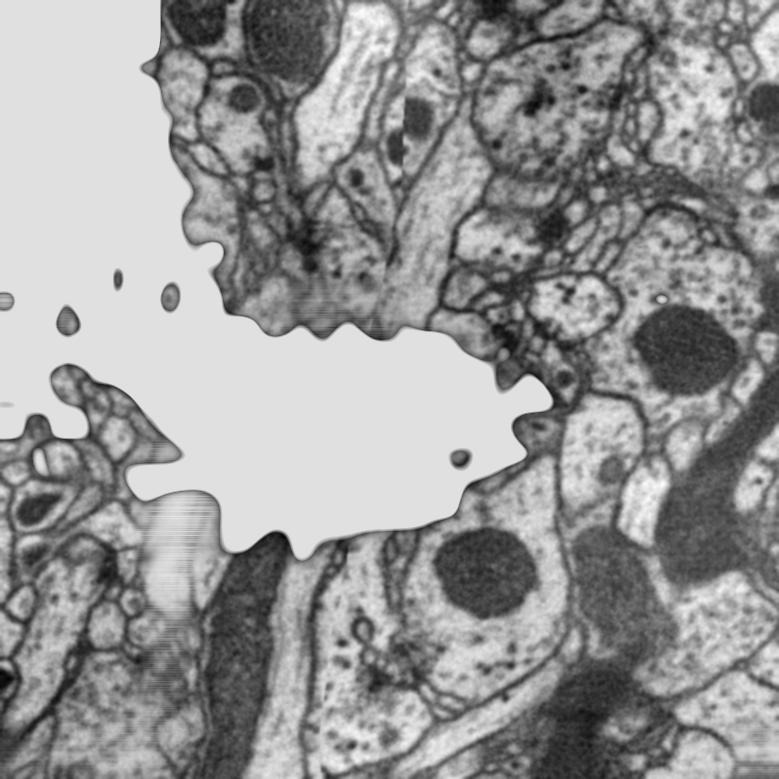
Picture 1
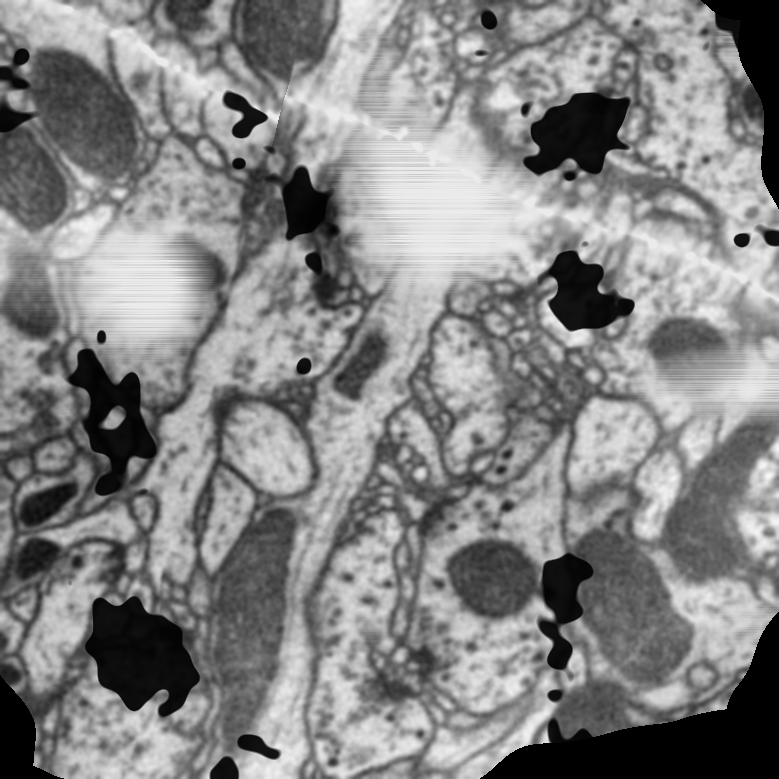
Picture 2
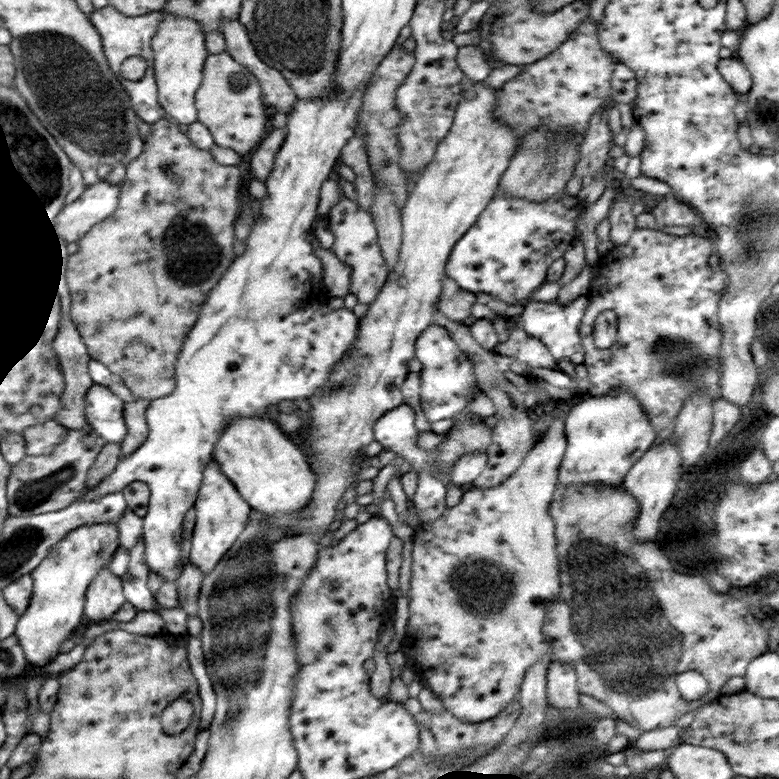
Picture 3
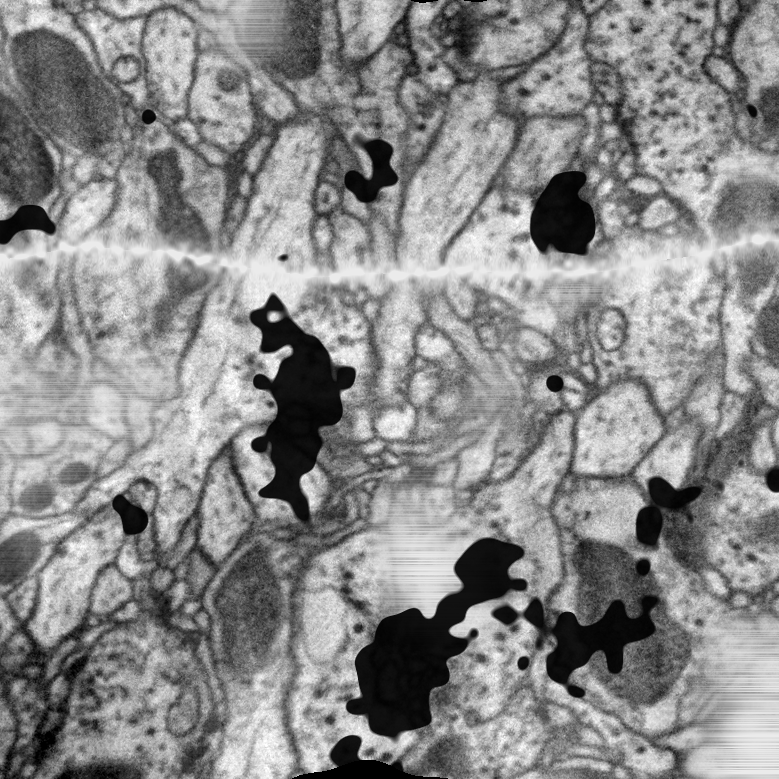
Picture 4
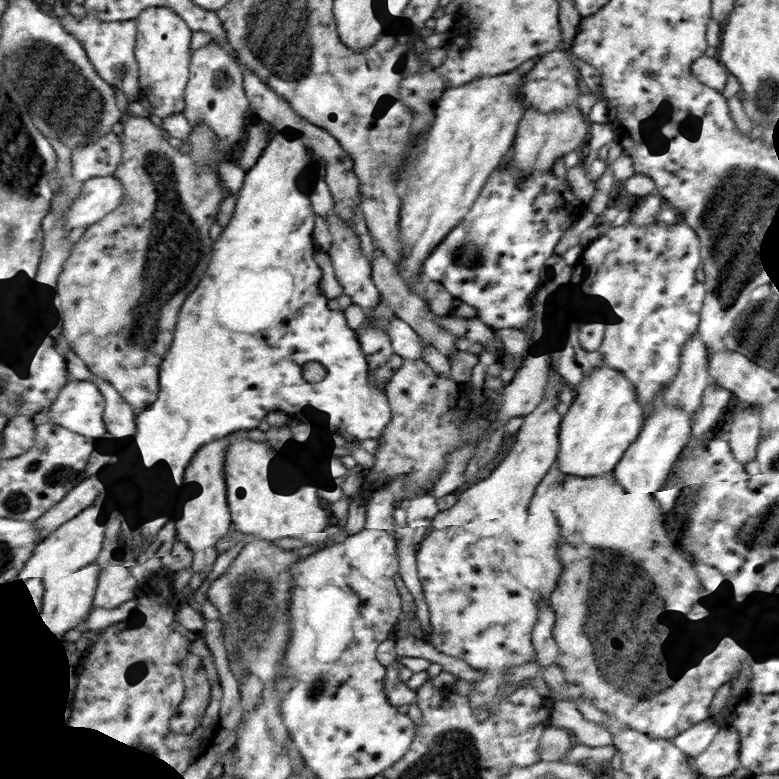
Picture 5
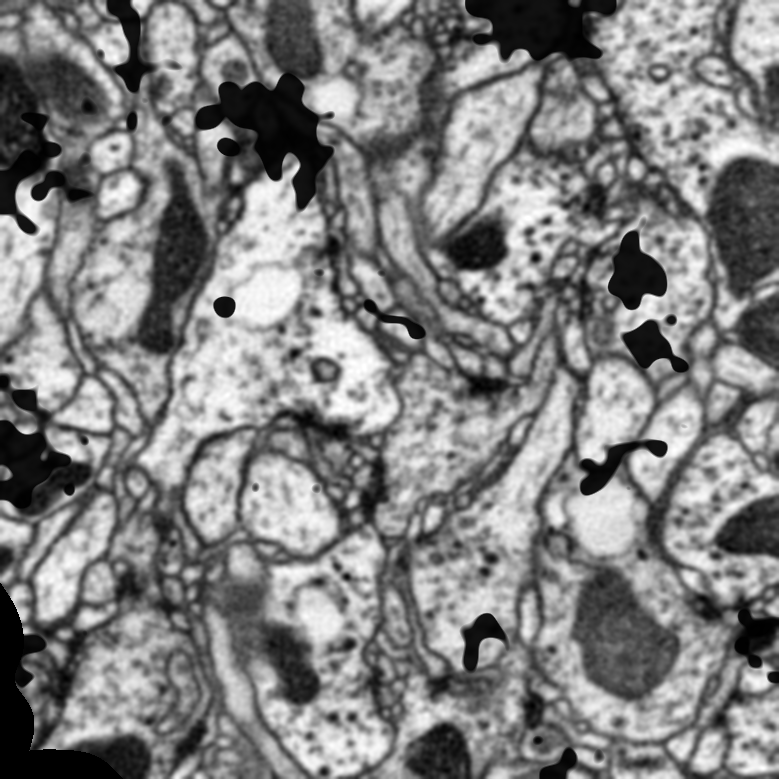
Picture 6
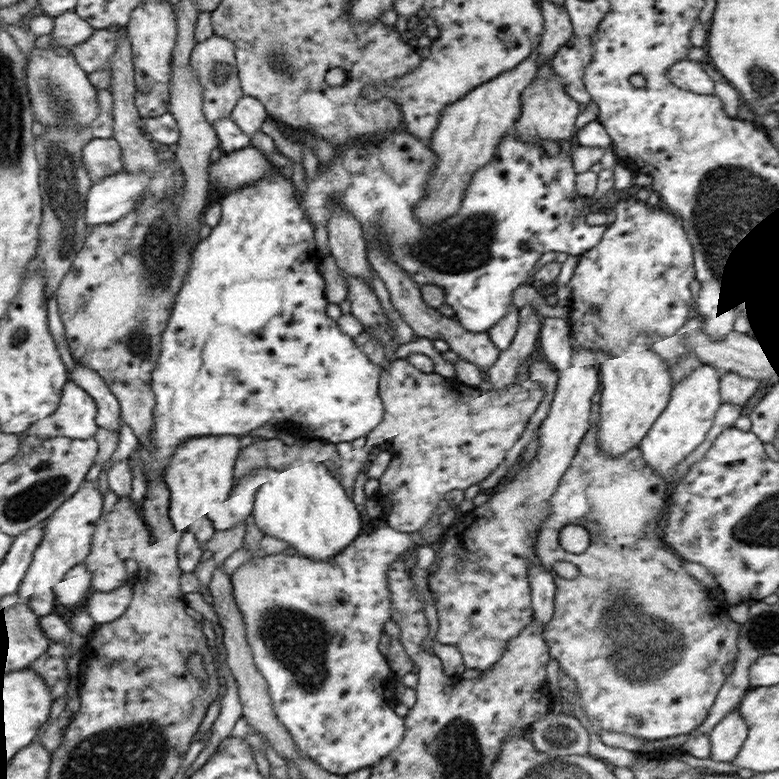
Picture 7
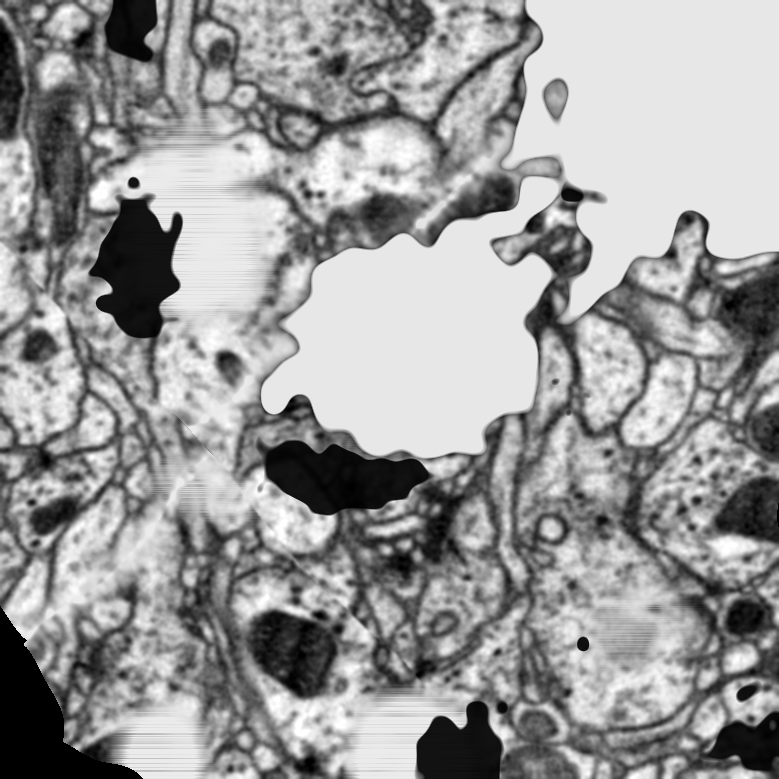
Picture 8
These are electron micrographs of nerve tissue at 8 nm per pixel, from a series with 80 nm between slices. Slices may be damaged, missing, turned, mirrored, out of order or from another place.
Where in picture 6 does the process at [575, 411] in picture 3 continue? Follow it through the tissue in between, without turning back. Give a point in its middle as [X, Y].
[620, 400]

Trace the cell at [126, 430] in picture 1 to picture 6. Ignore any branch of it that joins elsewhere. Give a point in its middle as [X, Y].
[92, 410]

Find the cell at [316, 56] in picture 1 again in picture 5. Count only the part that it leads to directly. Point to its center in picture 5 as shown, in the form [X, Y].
[281, 22]

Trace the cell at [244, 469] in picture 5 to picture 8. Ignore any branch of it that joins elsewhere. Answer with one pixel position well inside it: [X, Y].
[280, 498]

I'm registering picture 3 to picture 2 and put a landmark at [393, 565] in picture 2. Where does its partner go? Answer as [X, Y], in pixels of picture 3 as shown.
[384, 573]

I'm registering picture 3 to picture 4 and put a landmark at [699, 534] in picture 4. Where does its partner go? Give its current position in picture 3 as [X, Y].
[692, 534]

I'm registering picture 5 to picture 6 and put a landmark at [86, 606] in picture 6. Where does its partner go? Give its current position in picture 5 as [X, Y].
[98, 604]

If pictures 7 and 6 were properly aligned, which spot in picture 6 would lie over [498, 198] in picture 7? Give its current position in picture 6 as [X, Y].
[514, 191]

